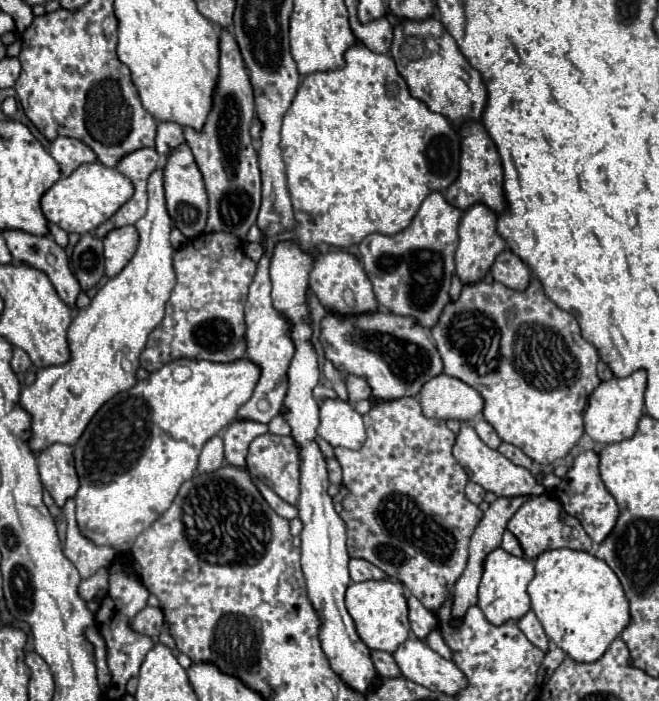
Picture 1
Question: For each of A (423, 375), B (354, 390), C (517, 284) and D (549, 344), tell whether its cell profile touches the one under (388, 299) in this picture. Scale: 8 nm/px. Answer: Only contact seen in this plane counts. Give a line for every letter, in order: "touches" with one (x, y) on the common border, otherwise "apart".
A: touches (406, 316)
B: apart
C: apart
D: touches (439, 315)

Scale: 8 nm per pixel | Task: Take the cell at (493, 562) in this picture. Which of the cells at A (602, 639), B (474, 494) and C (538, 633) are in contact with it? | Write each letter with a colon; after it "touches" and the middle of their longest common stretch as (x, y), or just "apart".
A: touches (529, 583)
B: apart
C: touches (523, 615)

